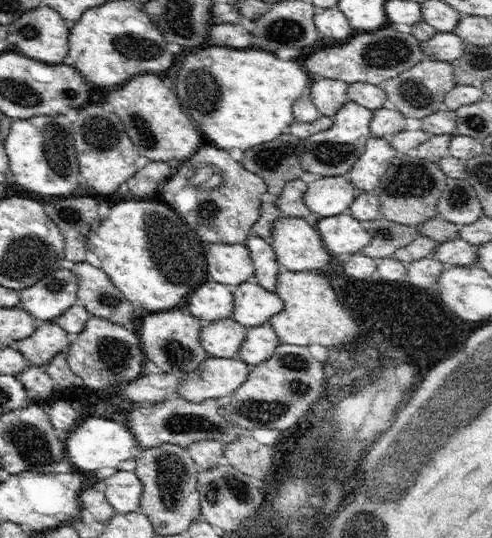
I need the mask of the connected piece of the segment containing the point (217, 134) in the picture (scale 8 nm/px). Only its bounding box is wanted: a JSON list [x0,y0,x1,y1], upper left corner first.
[177,46,311,150]

